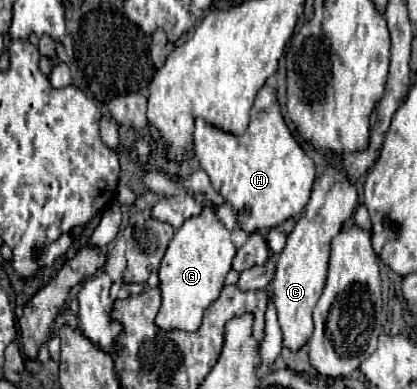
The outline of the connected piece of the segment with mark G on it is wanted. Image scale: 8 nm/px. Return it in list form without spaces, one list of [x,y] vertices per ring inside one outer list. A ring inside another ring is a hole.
[[[206,199],[202,213],[184,221],[170,241],[162,259],[158,277],[162,289],[162,307],[156,317],[156,325],[162,329],[196,331],[200,327],[206,307],[220,295],[224,277],[232,267],[236,245],[230,239],[230,231],[216,215],[216,205]]]

